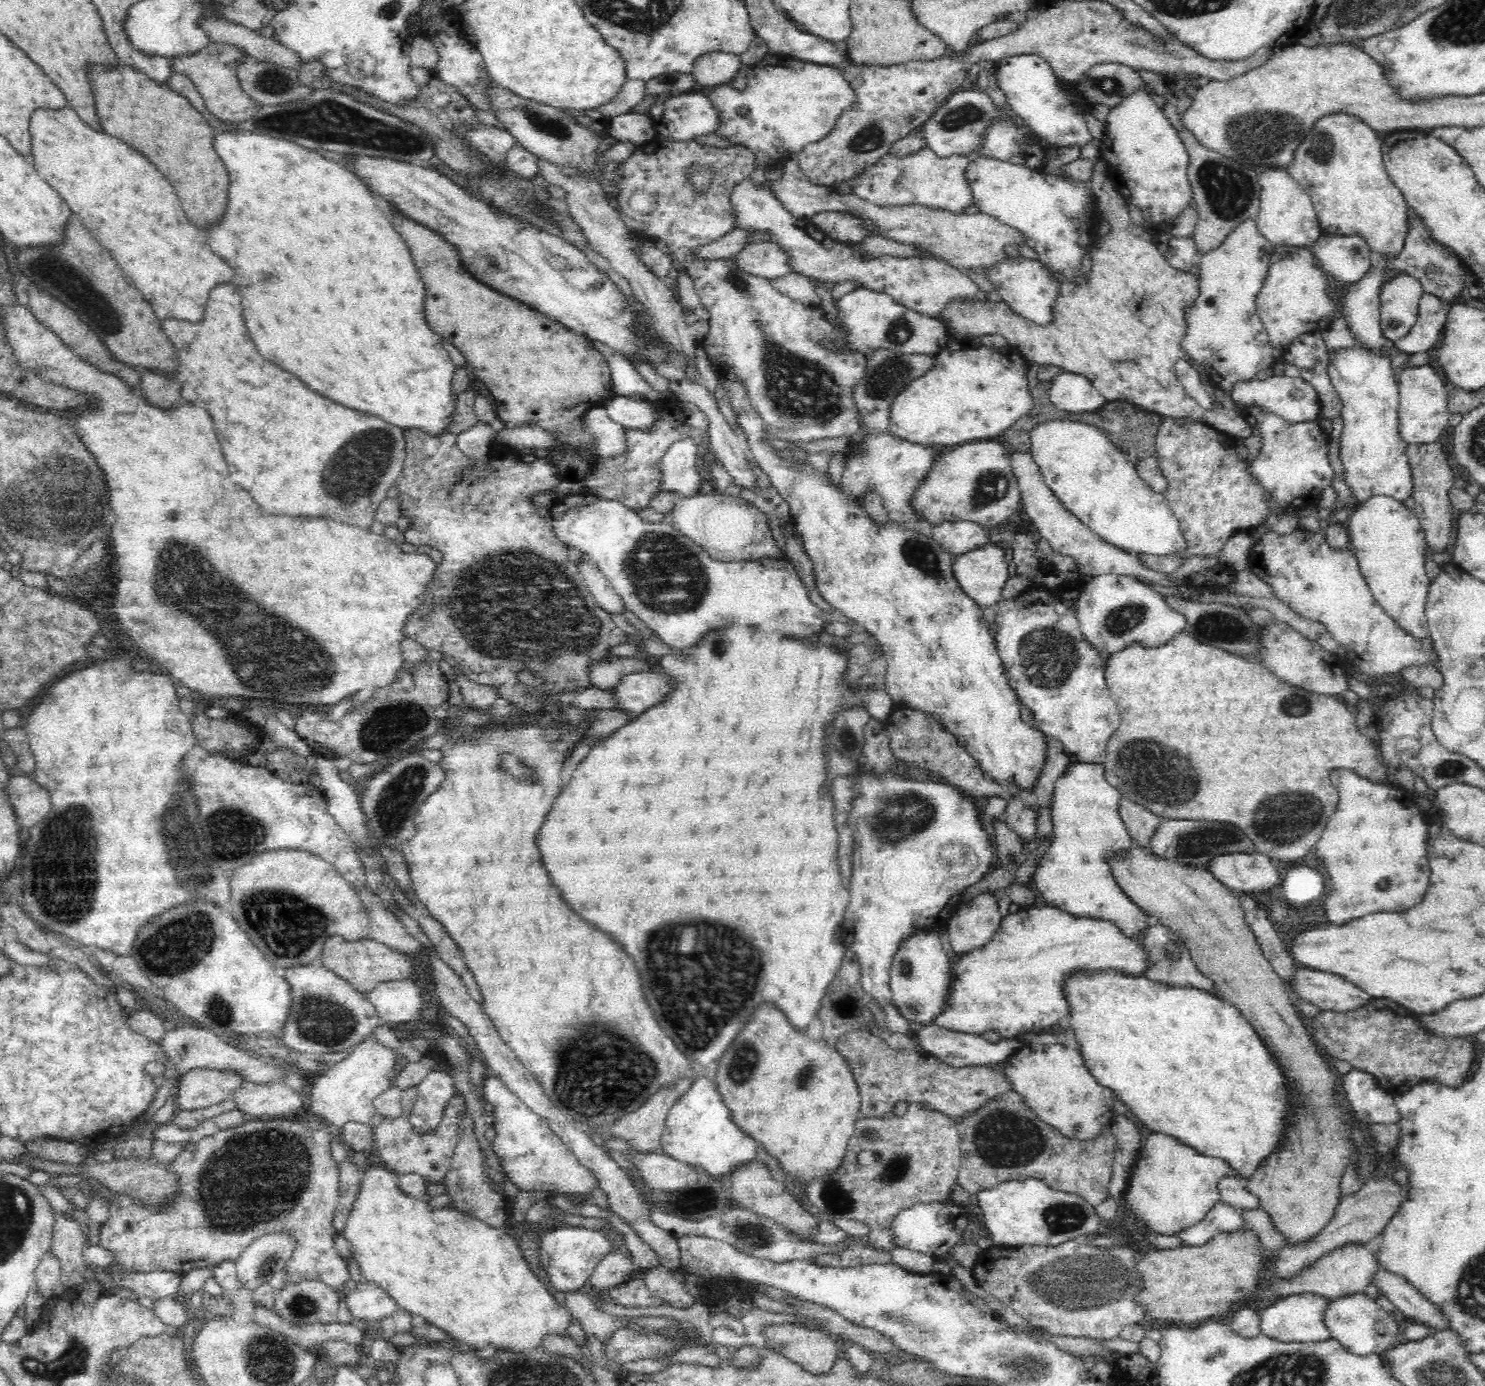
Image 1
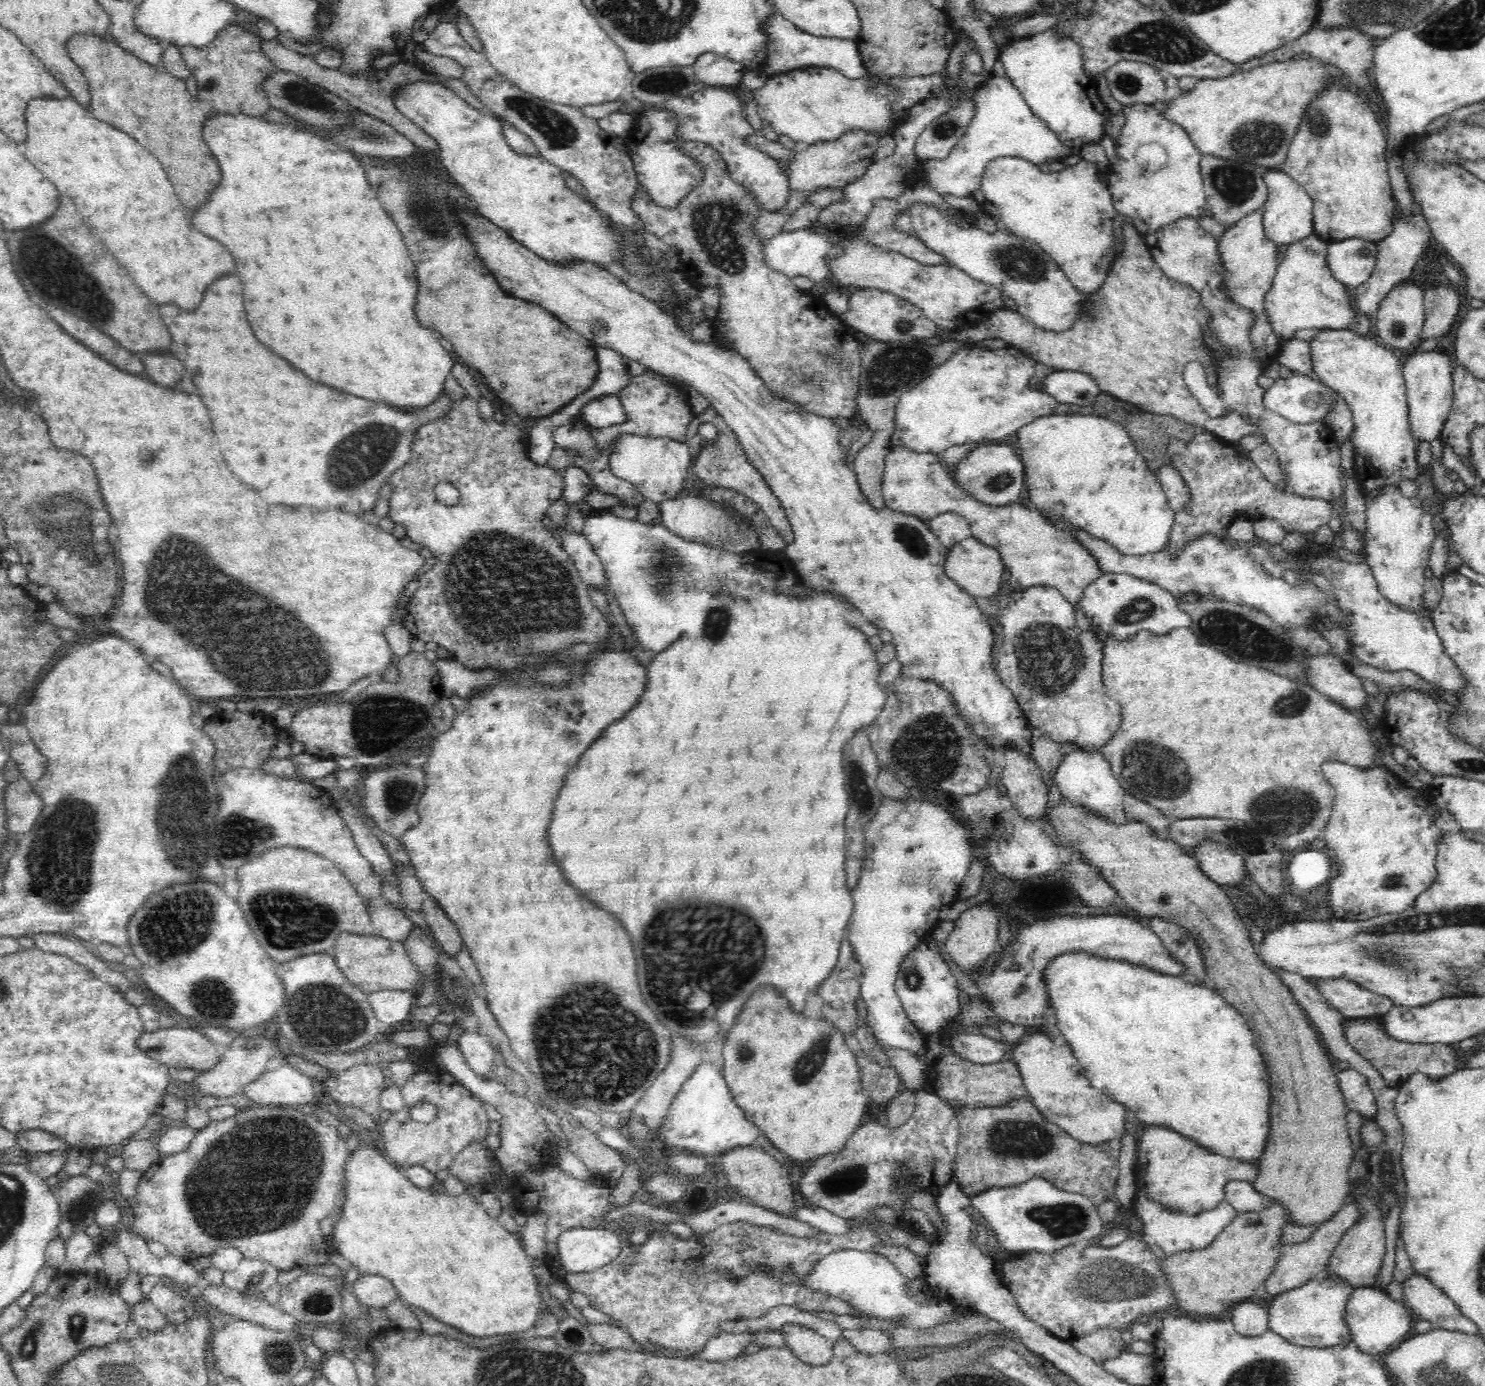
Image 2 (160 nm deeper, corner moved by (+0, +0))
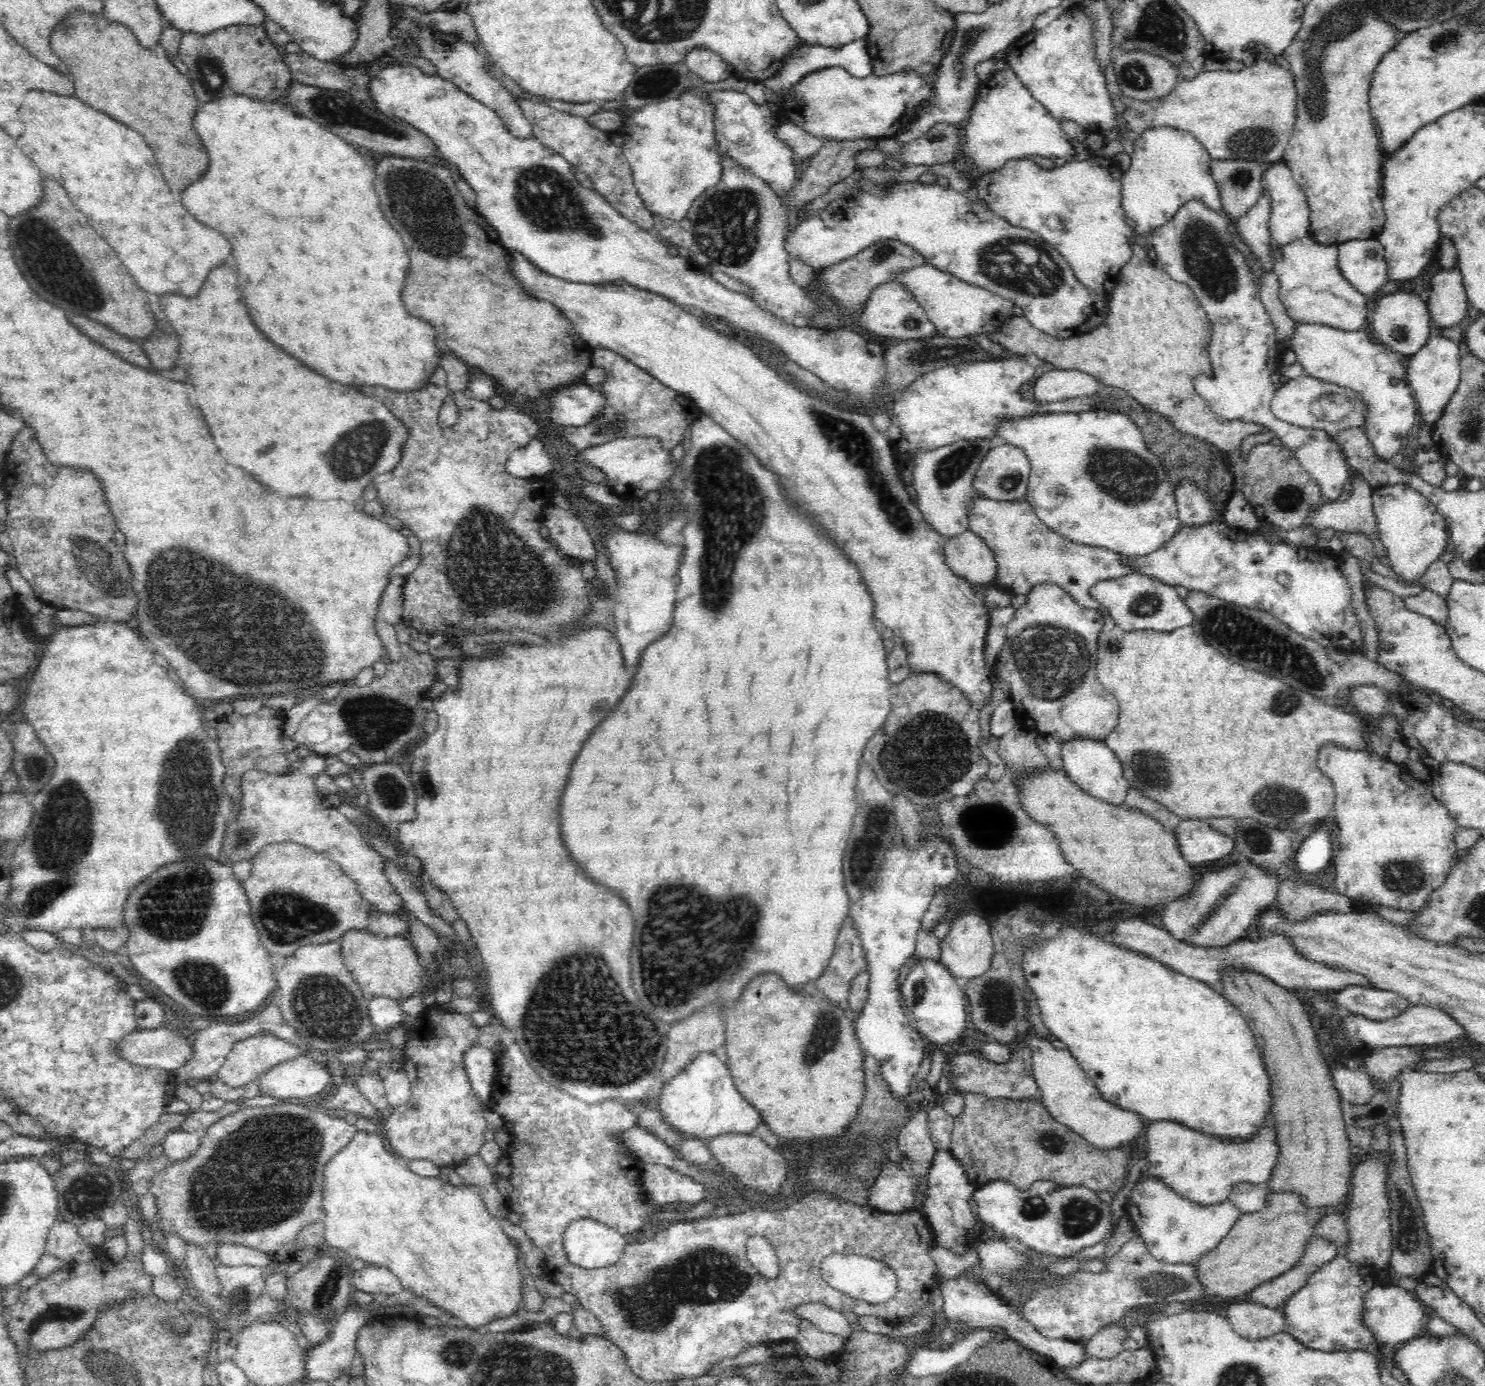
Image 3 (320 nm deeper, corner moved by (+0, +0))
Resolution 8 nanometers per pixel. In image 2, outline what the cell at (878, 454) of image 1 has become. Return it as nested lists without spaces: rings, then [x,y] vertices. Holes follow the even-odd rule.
[[[891,446],[885,458],[884,474],[882,476],[882,492],[885,507],[890,507],[906,515],[914,515],[927,523],[934,516],[944,513],[956,513],[963,516],[970,525],[973,537],[986,546],[995,548],[1001,556],[1005,568],[1010,570],[1010,586],[1014,591],[1022,591],[1031,586],[1051,586],[1057,588],[1069,603],[1078,607],[1080,598],[1086,587],[1105,572],[1100,569],[1094,555],[1074,539],[1068,531],[1054,526],[1050,519],[1036,508],[1014,503],[1004,506],[980,503],[970,493],[966,493],[947,468],[940,464],[939,455],[932,452],[914,452],[909,447]]]

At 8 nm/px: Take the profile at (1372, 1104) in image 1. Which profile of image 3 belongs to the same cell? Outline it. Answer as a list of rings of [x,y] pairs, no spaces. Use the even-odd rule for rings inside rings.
[[[1334,1070],[1333,1083],[1342,1100],[1352,1104],[1366,1104],[1376,1092],[1372,1077],[1364,1070]]]

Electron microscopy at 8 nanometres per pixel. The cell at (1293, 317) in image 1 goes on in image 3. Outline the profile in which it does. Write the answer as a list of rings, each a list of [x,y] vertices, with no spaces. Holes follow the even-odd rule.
[[[1309,235],[1284,246],[1282,260],[1272,270],[1279,279],[1279,299],[1296,323],[1320,323],[1343,331],[1357,331],[1366,324],[1368,299],[1350,285],[1338,267],[1336,245],[1320,245]]]

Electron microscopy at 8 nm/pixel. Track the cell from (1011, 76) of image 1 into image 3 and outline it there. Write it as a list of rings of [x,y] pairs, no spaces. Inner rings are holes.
[[[1082,4],[1068,8],[1062,16],[1058,16],[1048,26],[1042,29],[1032,29],[1028,34],[1015,41],[1006,50],[1004,59],[1011,69],[1018,75],[1024,86],[1030,90],[1034,99],[1042,103],[1058,122],[1074,120],[1085,129],[1112,130],[1118,124],[1116,108],[1106,89],[1106,76],[1102,72],[1100,63],[1096,61],[1096,44],[1094,44],[1094,22],[1082,9]]]

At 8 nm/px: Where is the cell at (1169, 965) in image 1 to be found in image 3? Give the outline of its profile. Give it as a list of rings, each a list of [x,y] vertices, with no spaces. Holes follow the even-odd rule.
[[[1242,856],[1232,857],[1219,865],[1220,870],[1202,874],[1193,893],[1166,904],[1161,926],[1174,938],[1199,947],[1229,945],[1239,940],[1254,918],[1275,902],[1282,874],[1264,871]]]

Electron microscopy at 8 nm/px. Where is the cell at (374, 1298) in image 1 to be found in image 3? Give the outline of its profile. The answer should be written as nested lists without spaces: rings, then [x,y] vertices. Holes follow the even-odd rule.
[[[374,1265],[358,1271],[354,1270],[351,1274],[351,1282],[354,1290],[362,1290],[368,1294],[382,1292],[391,1297],[405,1289],[400,1279],[390,1269]]]

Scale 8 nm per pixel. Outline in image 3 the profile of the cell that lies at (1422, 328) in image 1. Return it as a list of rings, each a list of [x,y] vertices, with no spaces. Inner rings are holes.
[[[1456,262],[1456,265],[1451,269],[1440,268],[1438,273],[1432,278],[1432,294],[1430,294],[1427,305],[1431,326],[1434,331],[1450,328],[1455,324],[1464,325],[1468,319],[1468,296],[1463,286],[1463,277],[1461,276],[1458,264]]]

